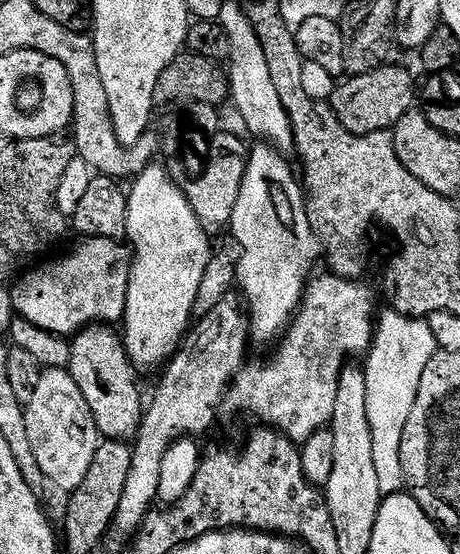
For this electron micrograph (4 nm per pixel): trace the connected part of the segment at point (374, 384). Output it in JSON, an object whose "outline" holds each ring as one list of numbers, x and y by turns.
{"outline":[[386,311,382,317,380,314,376,318,373,343,367,354,369,362,364,362,363,368,367,379,367,420,371,423,371,447,382,495,405,489,403,463,399,459,403,427,407,427,407,419,411,419,411,407,415,407,415,395,419,395,423,367,427,367,438,352,428,320,405,317,392,311]]}

